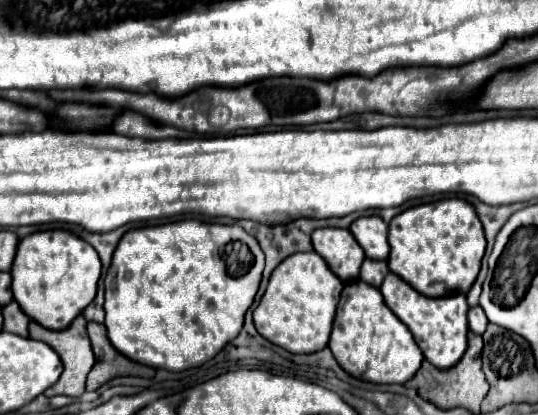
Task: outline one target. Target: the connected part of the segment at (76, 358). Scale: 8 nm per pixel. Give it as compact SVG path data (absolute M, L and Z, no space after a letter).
M77 318L67 330L47 330L41 324L37 324L35 320L31 320L29 322L29 336L49 344L59 354L59 358L63 360L63 366L65 366L61 378L53 384L53 388L45 390L45 396L49 396L49 398L57 396L57 394L81 396L85 392L85 378L87 378L87 374L89 374L89 370L93 368L93 362L95 362L93 360L93 352L91 352L91 342L89 342L87 332L85 332L85 320Z

